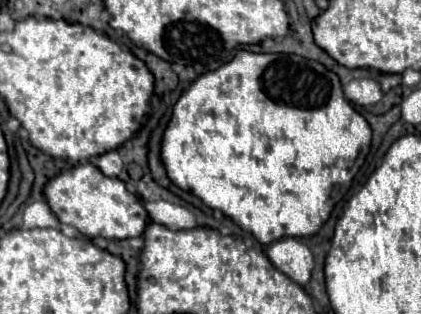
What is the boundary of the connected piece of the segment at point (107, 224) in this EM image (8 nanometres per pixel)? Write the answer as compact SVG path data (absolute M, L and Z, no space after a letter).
M82 162L50 178L44 186L44 196L50 210L62 224L76 228L80 234L88 238L94 236L102 236L106 240L134 238L142 236L148 224L148 214L142 202L132 192L126 190L124 182L118 178L104 176L92 162Z

